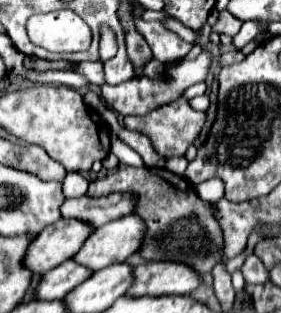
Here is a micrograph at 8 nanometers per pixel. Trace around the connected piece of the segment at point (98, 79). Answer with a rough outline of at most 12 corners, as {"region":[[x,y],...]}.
{"region":[[77,62],[71,72],[87,78],[91,86],[103,86],[103,66]]}

